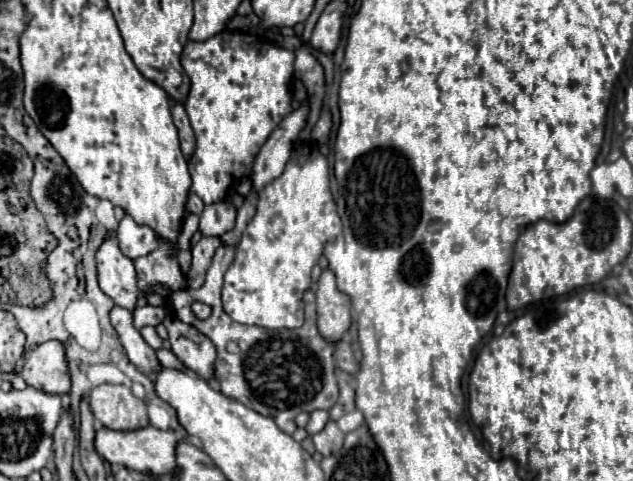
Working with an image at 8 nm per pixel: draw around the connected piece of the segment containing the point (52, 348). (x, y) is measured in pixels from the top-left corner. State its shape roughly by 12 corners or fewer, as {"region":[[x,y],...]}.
{"region":[[60,341],[36,345],[22,377],[46,393],[66,393],[70,377]]}

